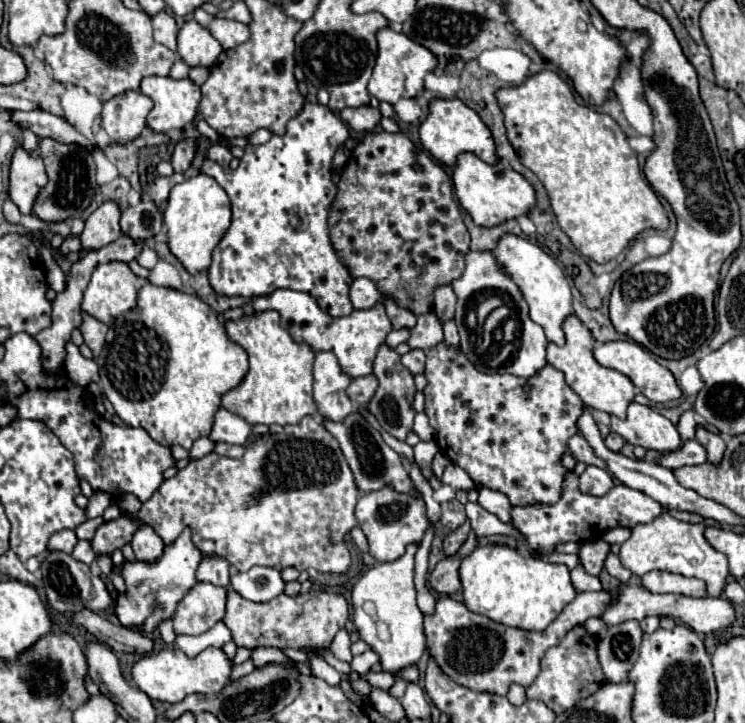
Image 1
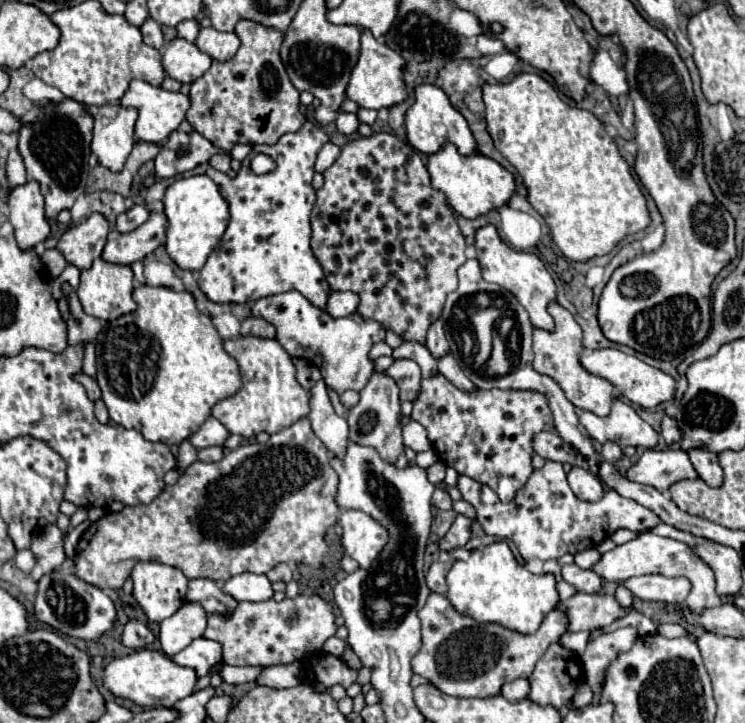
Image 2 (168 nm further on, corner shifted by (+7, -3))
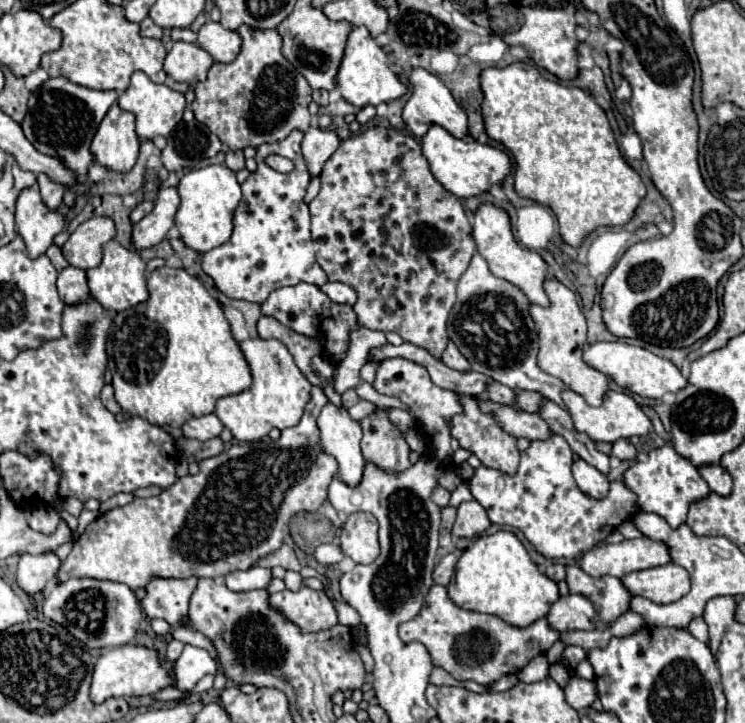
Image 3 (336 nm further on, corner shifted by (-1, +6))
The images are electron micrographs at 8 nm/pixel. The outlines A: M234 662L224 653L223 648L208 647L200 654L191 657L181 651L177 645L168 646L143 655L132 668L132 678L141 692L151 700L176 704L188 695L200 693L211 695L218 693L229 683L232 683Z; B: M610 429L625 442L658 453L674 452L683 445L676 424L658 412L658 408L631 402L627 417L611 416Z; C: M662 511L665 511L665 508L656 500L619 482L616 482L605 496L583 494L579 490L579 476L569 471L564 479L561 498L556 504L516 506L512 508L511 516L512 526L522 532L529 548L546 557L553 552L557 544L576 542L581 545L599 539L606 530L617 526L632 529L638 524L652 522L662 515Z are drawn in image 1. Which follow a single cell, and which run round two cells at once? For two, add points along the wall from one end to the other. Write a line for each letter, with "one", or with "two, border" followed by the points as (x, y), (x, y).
A: one
B: one
C: one

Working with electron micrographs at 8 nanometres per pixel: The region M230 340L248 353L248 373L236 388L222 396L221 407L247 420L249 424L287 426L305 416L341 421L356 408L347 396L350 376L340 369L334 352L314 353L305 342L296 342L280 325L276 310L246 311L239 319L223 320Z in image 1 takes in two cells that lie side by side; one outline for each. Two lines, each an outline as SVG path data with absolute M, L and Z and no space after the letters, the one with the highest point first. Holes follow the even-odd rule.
M276 310L246 311L239 319L223 320L230 340L248 353L248 373L236 388L222 396L221 407L247 420L249 424L287 426L305 416L318 416L313 399L313 361L315 353L305 342L296 342L280 325Z
M334 352L315 353L313 399L317 404L318 416L339 422L356 410L346 392L352 380L341 371Z

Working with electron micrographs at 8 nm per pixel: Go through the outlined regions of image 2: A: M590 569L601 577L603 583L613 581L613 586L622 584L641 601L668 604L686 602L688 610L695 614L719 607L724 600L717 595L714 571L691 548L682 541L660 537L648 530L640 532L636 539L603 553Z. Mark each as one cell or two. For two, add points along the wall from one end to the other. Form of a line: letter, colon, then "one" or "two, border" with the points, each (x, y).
A: two, border (621, 583), (631, 576), (641, 574), (681, 575), (691, 585), (686, 601)

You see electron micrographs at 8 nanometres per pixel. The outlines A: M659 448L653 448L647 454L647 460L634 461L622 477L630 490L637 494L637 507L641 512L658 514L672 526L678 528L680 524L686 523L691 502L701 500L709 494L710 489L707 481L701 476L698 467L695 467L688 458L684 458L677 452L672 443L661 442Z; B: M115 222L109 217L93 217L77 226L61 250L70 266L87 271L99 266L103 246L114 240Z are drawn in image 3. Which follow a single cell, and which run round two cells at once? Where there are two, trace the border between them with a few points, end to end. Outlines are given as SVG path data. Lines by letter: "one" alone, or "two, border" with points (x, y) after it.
A: one
B: one

